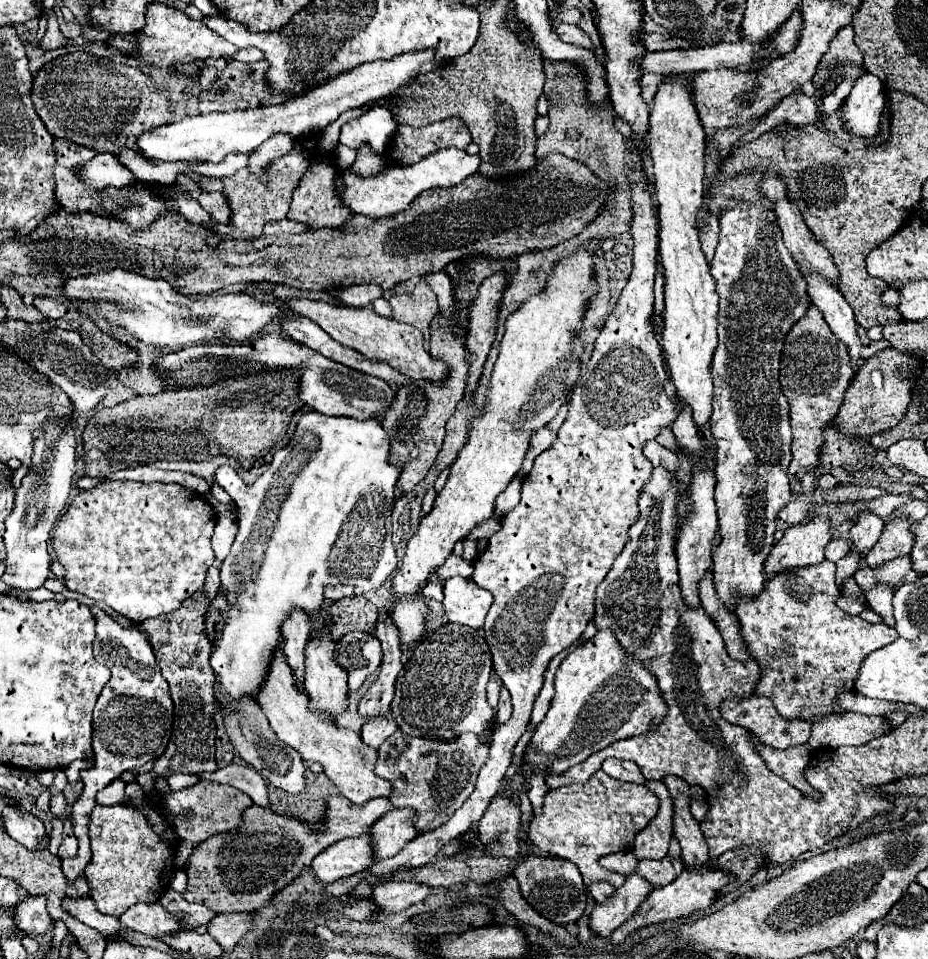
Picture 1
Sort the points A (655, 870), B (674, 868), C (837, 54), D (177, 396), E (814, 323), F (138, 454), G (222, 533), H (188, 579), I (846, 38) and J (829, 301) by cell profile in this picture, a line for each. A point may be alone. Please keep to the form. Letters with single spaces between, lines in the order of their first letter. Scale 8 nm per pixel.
A B
C I
D F
E
G
H
J

